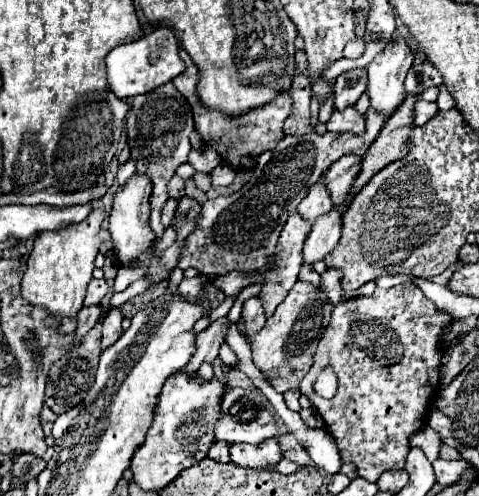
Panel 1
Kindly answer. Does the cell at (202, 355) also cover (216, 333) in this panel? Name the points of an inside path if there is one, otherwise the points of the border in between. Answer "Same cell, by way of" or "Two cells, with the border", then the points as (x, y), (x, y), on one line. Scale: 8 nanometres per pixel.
Same cell, by way of (204, 343)

